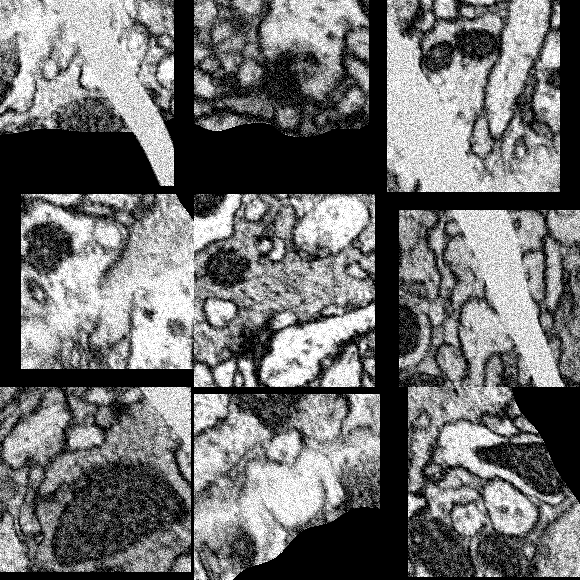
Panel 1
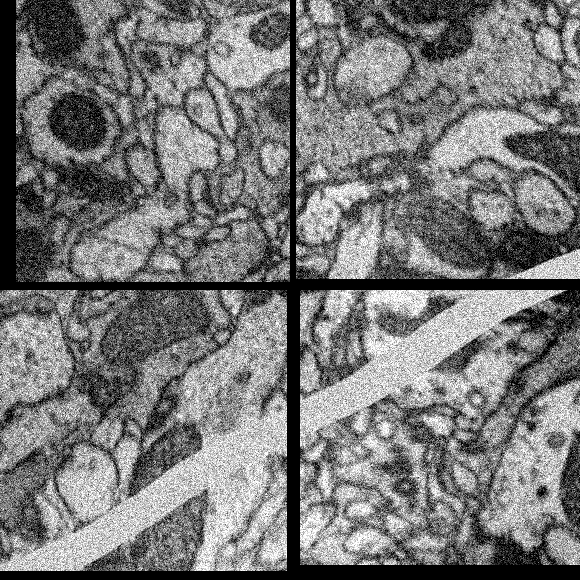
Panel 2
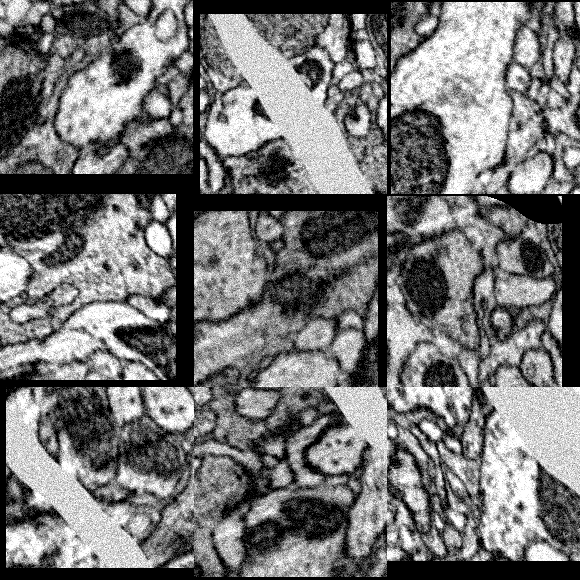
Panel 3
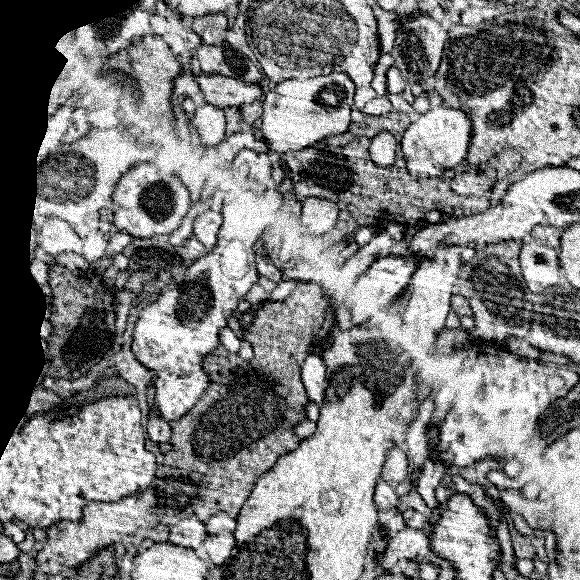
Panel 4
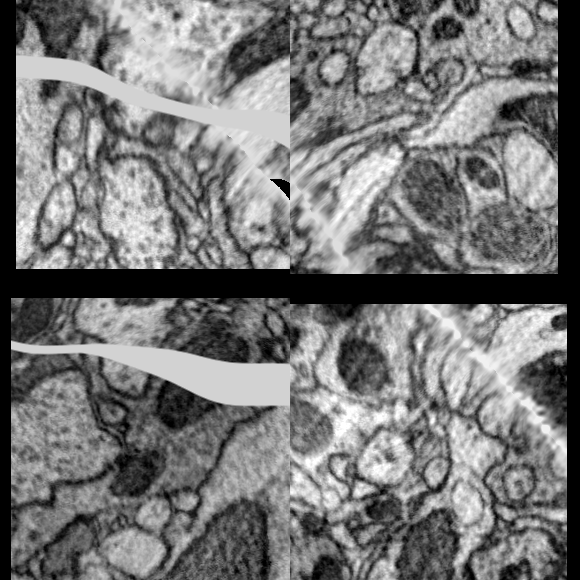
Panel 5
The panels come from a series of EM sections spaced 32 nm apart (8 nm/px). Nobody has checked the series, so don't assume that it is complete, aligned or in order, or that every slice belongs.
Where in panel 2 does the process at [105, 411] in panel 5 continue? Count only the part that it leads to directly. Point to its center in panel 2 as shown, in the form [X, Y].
[78, 331]

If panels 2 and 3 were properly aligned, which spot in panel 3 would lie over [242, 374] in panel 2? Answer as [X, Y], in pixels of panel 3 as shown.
[467, 60]

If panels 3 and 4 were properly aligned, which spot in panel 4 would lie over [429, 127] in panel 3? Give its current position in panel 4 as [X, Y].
[299, 538]

